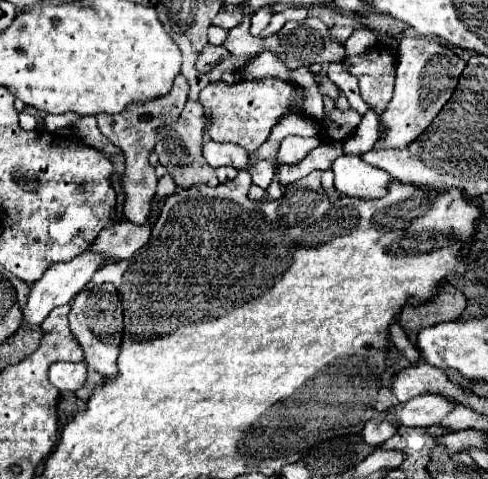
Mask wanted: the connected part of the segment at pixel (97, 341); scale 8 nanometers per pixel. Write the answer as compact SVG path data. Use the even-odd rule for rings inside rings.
M104 283L100 293L90 293L90 291L78 293L72 301L72 311L68 319L70 319L70 329L84 351L86 365L94 369L96 373L100 373L104 379L114 379L118 375L116 359L120 353L120 343L122 343L122 333L124 333L122 305L120 305L114 285Z

